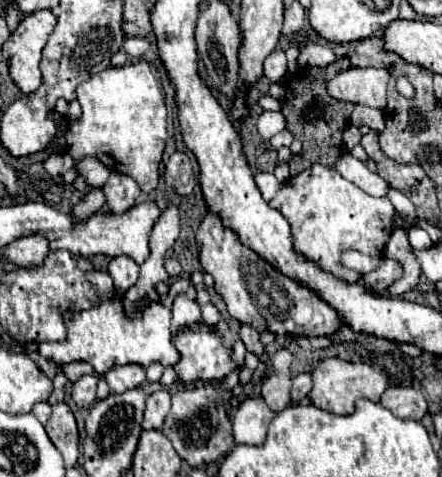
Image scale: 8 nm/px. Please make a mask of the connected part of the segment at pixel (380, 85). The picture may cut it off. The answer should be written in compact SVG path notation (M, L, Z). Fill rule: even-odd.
M348 68L336 74L328 82L328 94L336 100L372 106L378 110L386 108L386 86L388 86L386 68Z

